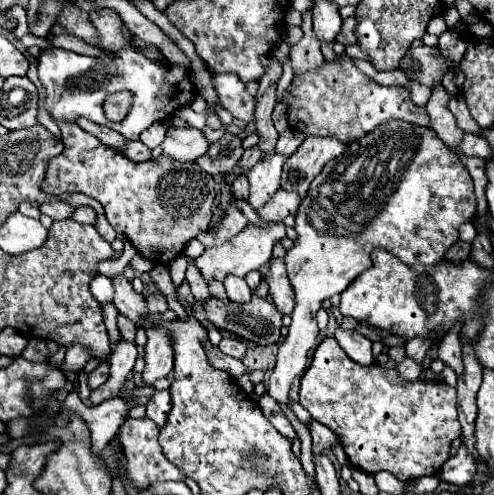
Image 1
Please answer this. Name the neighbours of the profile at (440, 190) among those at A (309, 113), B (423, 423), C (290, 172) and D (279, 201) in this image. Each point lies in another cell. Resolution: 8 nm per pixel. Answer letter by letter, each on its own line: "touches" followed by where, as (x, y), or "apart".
A: touches (387, 122)
B: touches (305, 370)
C: touches (322, 169)
D: touches (298, 206)

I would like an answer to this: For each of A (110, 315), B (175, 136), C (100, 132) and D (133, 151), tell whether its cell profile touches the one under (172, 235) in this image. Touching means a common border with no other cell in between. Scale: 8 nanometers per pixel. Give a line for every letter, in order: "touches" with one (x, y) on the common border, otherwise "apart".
A: apart
B: touches (177, 160)
C: touches (97, 138)
D: touches (133, 160)

